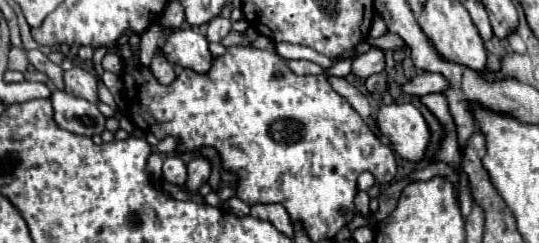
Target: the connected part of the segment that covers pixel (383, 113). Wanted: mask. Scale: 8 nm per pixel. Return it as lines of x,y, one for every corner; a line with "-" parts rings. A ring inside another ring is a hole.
382,105
376,113
382,137
406,161
420,161
430,143
430,129
422,113
410,105

